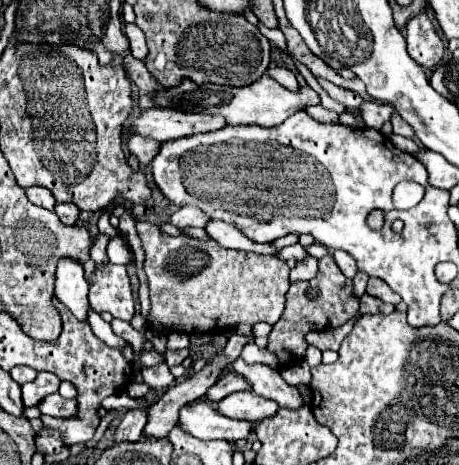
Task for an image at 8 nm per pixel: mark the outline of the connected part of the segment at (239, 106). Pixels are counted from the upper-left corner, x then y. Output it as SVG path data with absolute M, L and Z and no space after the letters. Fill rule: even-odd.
M264 73L258 81L246 87L224 87L224 85L194 85L190 79L182 79L178 85L162 89L158 93L150 93L154 107L168 107L168 109L184 109L186 113L214 113L222 115L228 125L260 125L260 127L274 127L286 121L296 111L318 105L320 97L310 87L300 87L298 93L288 91L278 81L274 81L268 73Z

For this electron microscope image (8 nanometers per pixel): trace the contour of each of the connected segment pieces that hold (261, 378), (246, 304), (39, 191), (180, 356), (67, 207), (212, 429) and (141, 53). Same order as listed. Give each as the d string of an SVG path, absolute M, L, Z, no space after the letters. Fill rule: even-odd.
M238 357L238 361L234 361L232 367L238 375L242 375L250 381L252 391L256 395L274 399L284 409L300 409L302 407L302 395L298 393L298 389L288 385L282 379L282 375L278 371L270 369L268 365L262 365L262 363L248 365Z
M142 221L136 223L136 231L138 231L138 237L142 239L142 247L146 253L144 273L148 275L150 303L152 303L150 319L154 323L162 323L170 331L178 331L186 335L200 335L200 333L206 335L210 331L224 331L238 323L252 321L254 325L258 321L266 321L274 325L280 319L284 301L286 301L286 289L290 287L290 281L288 281L290 269L280 259L270 255L224 249L214 241L202 243L188 235L170 237L158 225L142 223Z
M28 187L26 189L26 195L28 195L28 199L34 203L34 205L38 205L38 207L44 207L44 209L54 209L54 205L56 205L56 199L54 199L54 195L48 191L48 189L44 189L44 187Z
M170 349L170 351L166 351L166 353L164 353L168 367L176 367L176 365L180 365L188 355L189 349L182 349L182 351L172 351L172 349Z
M58 203L54 211L58 213L60 221L66 223L66 225L76 225L78 215L80 215L80 209L74 203Z
M194 401L180 409L180 425L184 431L198 439L224 439L238 441L248 439L254 425L246 425L246 421L234 421L222 417L216 409L212 409L206 401Z
M126 25L124 29L128 41L130 41L130 49L132 49L132 55L136 59L144 59L148 55L148 47L146 47L146 39L144 39L144 33L136 27L136 25Z

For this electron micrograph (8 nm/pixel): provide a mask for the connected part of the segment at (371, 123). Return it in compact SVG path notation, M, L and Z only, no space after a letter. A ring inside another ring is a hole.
M366 101L360 107L360 111L362 111L362 117L364 117L368 127L380 129L386 121L390 121L390 117L394 113L394 107L392 105L384 105L384 103L376 103L376 101Z

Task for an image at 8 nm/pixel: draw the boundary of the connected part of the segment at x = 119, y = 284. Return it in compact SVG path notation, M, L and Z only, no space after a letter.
M108 263L104 269L96 269L88 299L96 313L108 311L116 319L130 321L134 317L134 301L126 267Z

